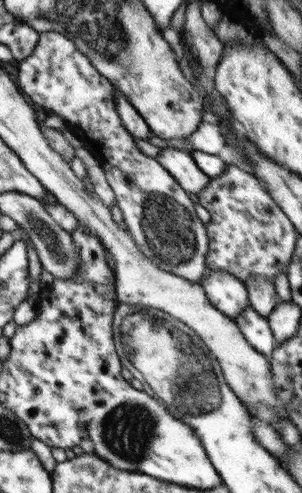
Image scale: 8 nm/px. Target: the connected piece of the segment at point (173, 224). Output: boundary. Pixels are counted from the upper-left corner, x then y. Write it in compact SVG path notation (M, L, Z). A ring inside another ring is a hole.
M43 31L39 35L36 48L28 58L18 61L17 86L23 95L40 105L50 114L60 116L66 126L81 135L80 143L88 153L100 162L106 179L116 195L116 202L122 211L124 225L141 251L150 261L188 281L199 282L208 271L206 256L209 252L209 237L205 223L199 220L194 203L188 194L174 181L174 177L162 167L156 158L146 156L134 142L134 137L123 127L114 103L114 90L106 77L100 75L90 64L86 55L80 53L77 45L65 34Z

